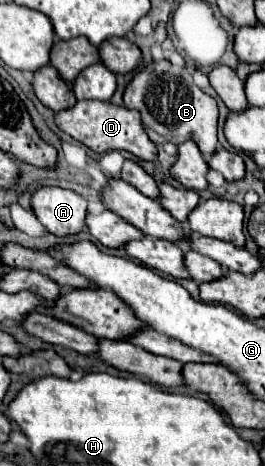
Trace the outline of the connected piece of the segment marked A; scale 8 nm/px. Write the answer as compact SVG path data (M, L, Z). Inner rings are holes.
M38 187L30 203L38 221L54 235L78 233L84 227L88 201L70 189Z

